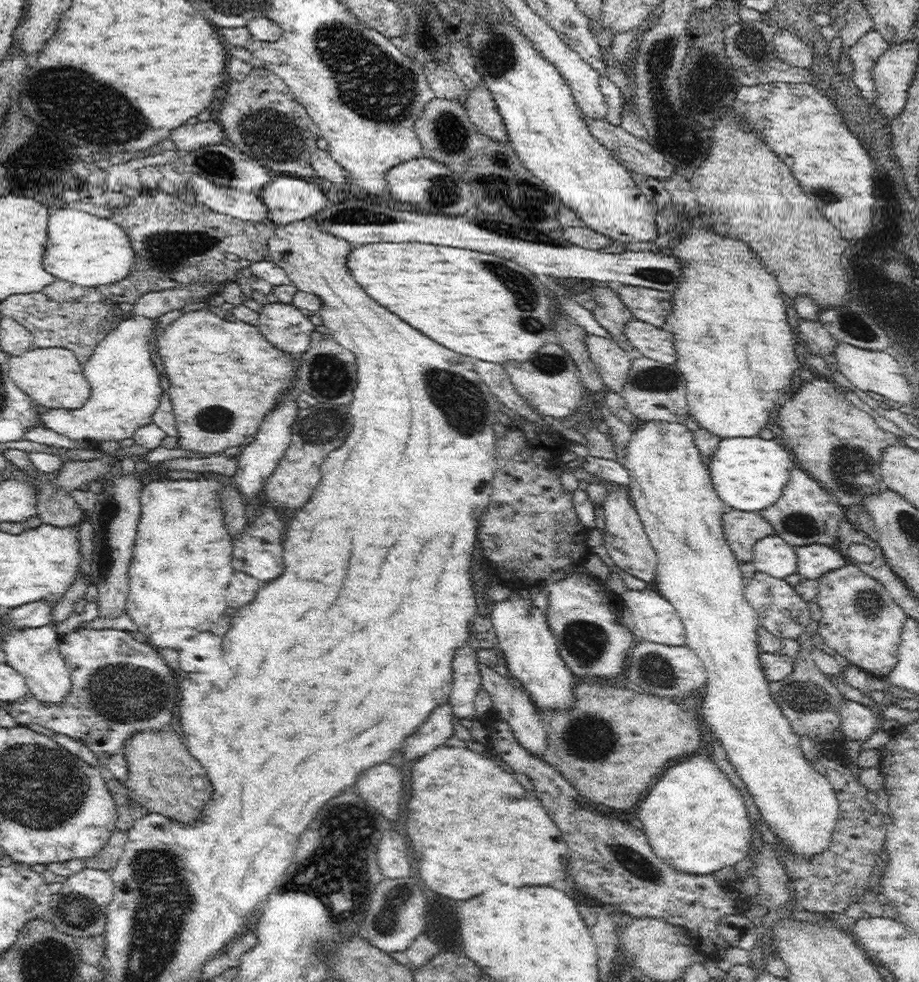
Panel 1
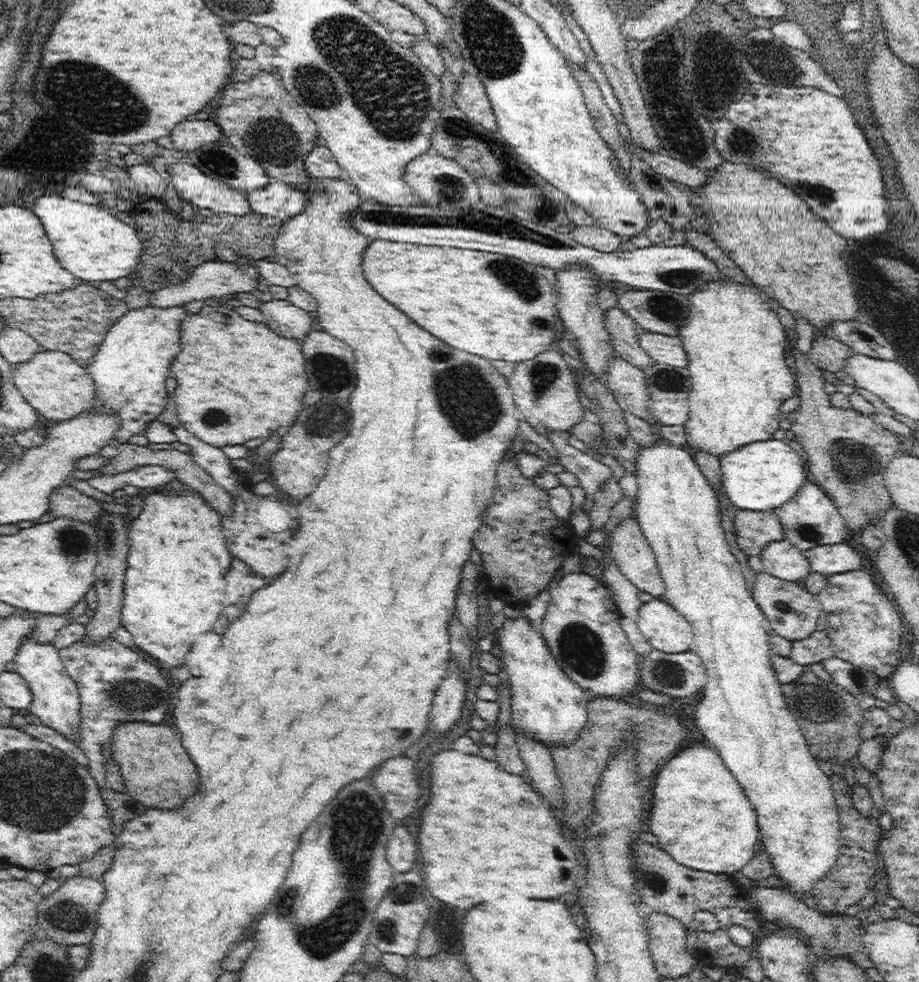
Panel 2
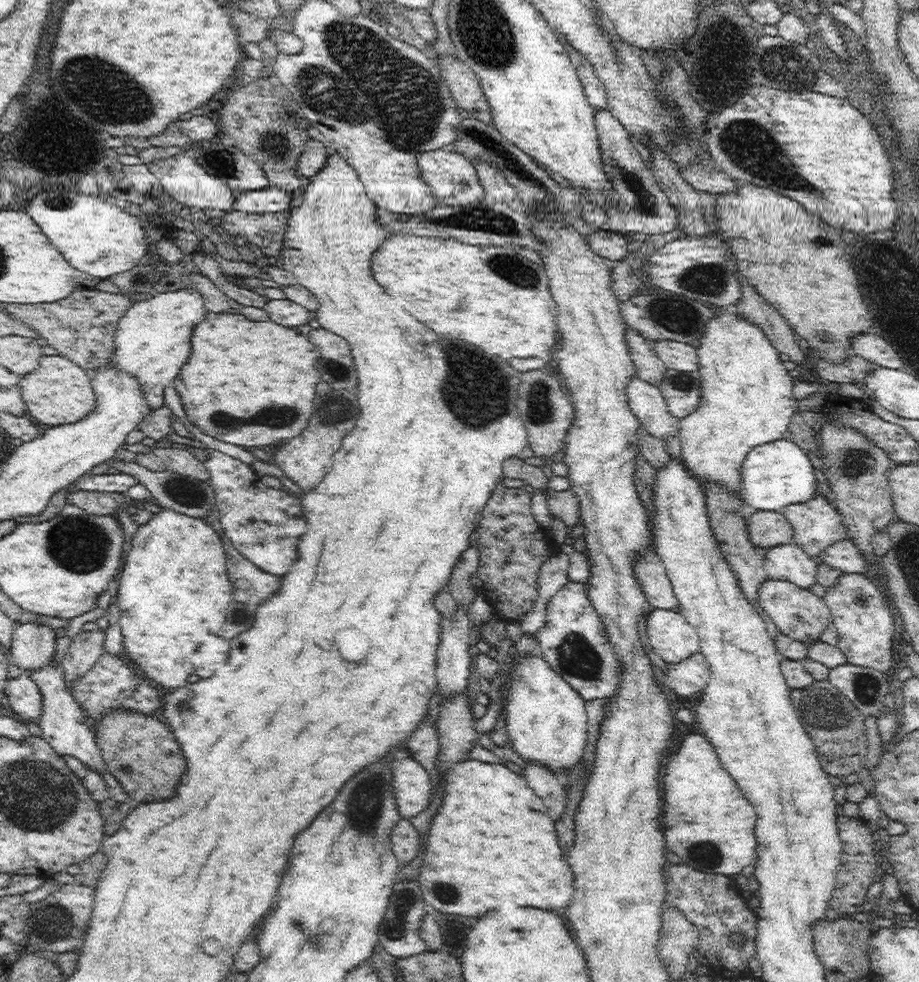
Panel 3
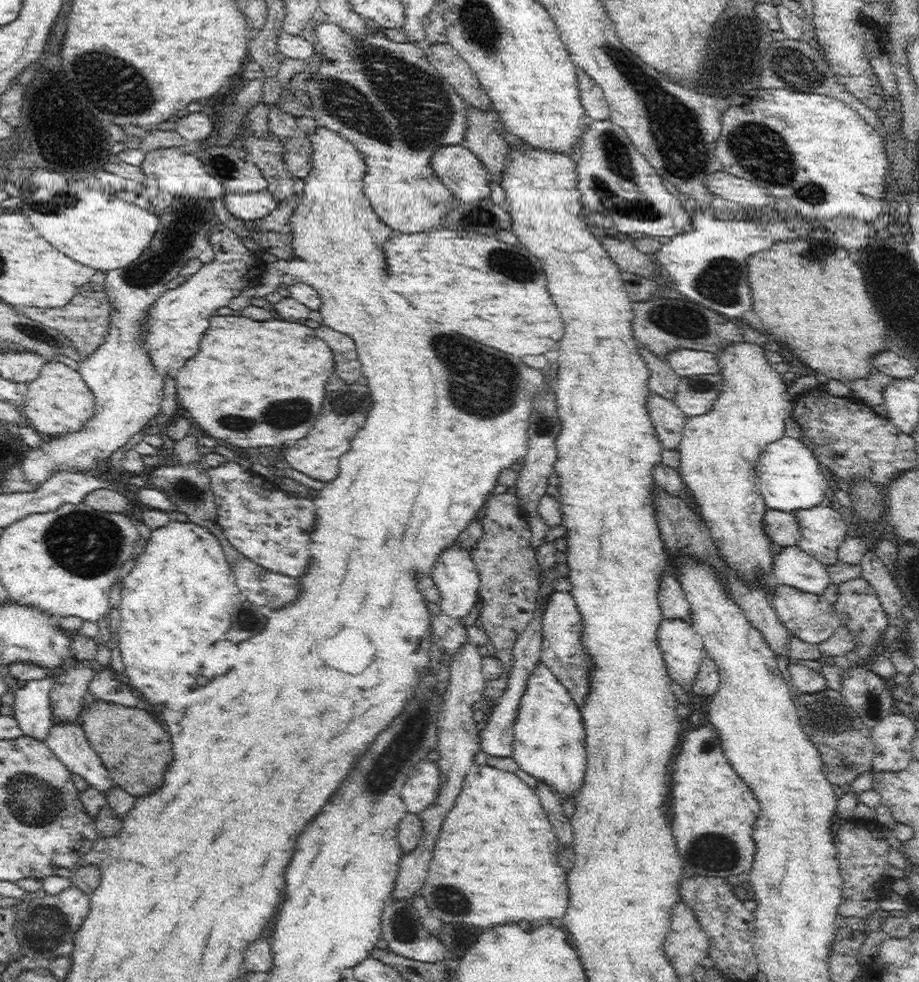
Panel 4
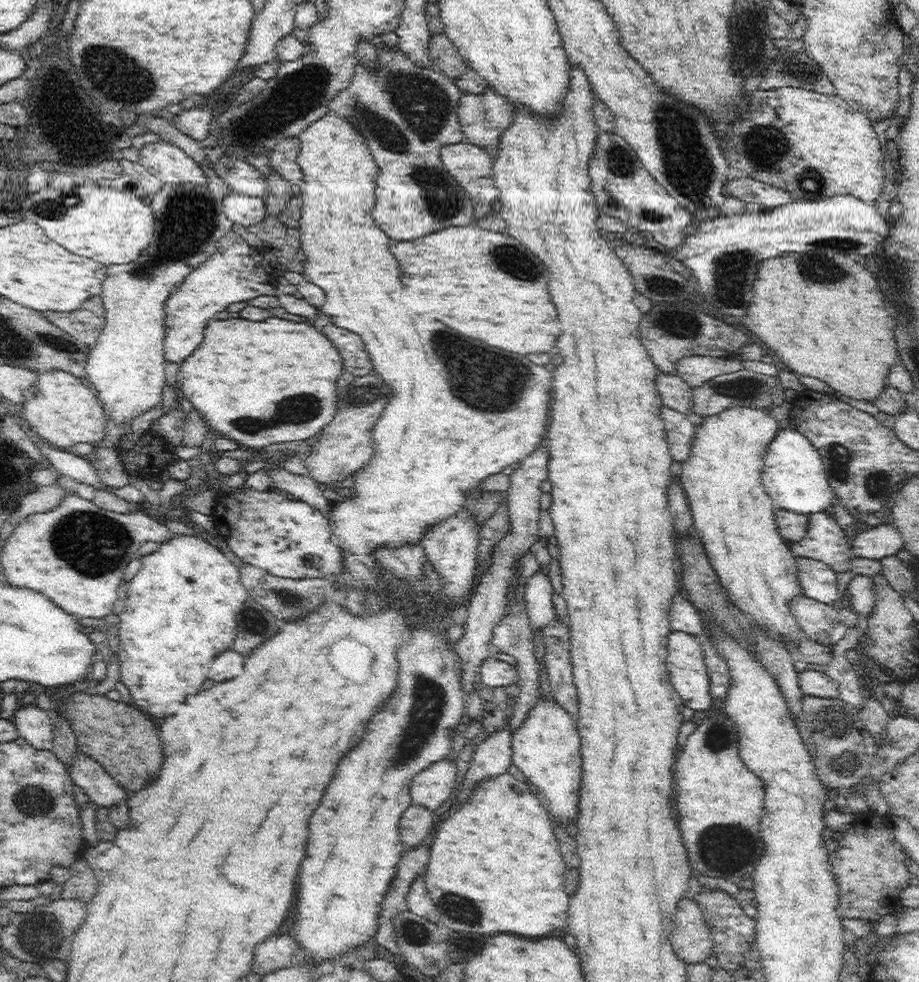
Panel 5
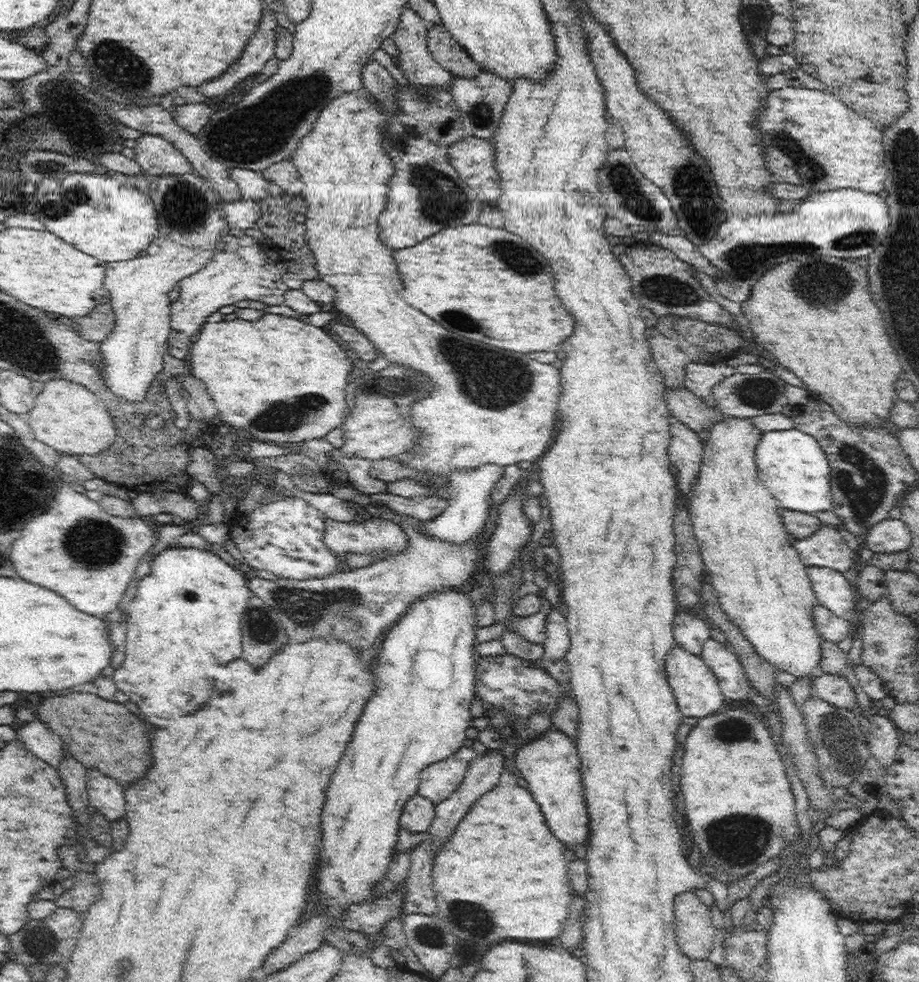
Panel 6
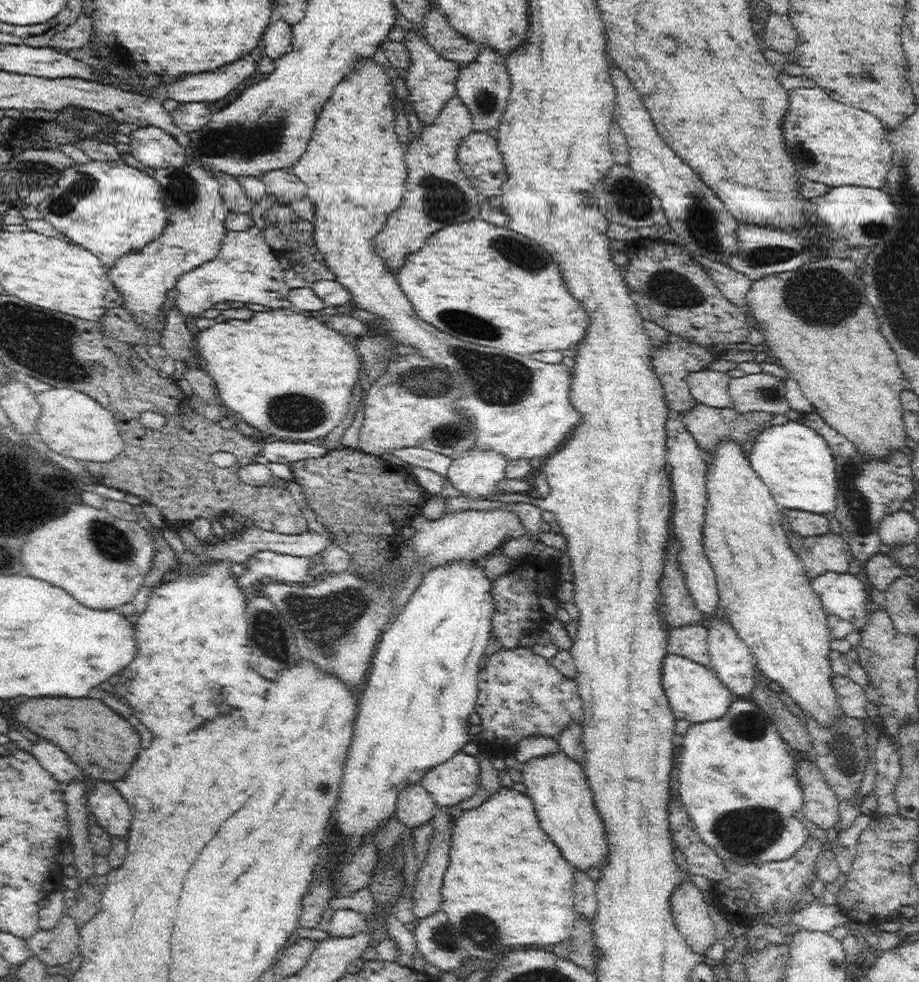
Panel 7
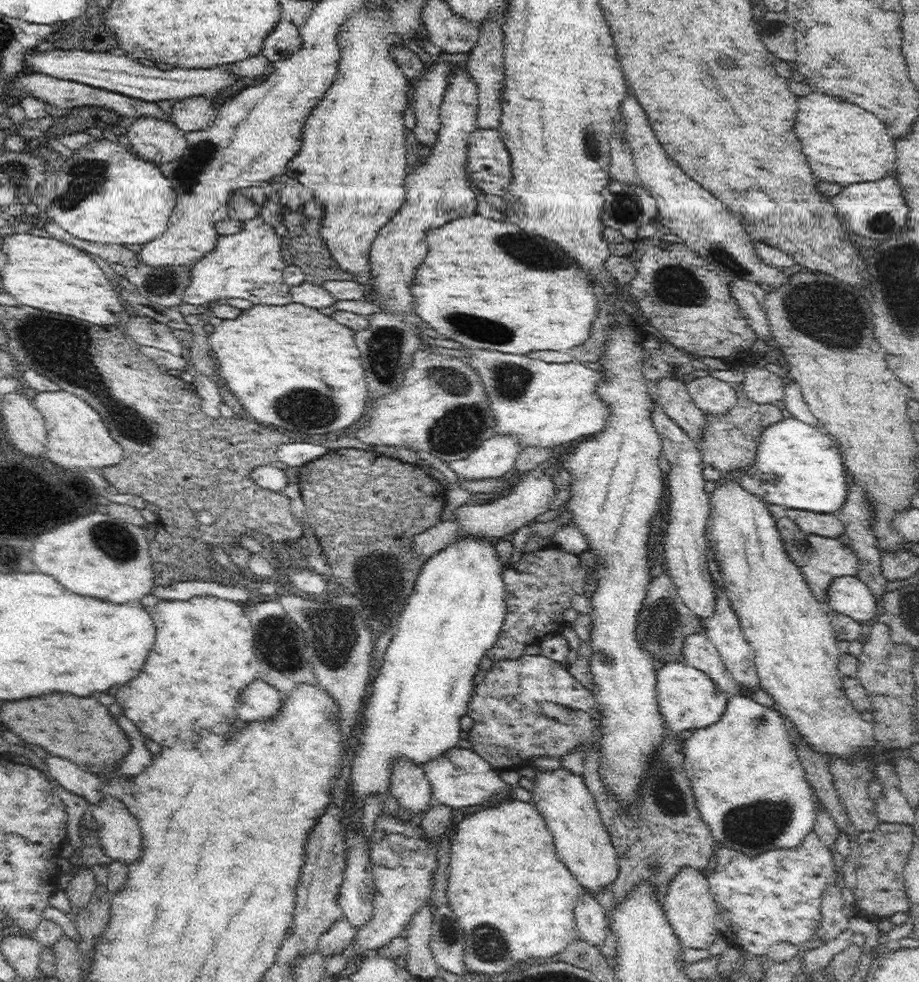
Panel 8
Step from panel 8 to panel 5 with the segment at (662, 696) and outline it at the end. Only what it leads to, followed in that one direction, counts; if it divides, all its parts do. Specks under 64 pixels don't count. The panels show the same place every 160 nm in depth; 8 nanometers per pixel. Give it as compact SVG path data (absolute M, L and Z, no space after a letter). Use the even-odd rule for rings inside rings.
M673 632L669 638L665 664L669 673L669 681L677 694L680 695L682 705L694 710L694 712L704 712L704 710L712 708L714 696L711 693L712 687L708 666L702 656L700 646L702 640L682 632Z

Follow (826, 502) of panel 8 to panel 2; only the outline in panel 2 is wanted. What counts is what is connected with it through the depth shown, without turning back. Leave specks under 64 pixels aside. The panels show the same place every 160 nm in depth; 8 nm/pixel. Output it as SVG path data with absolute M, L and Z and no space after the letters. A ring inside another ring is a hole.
M768 439L749 444L721 460L723 483L734 506L749 511L774 511L789 503L812 479L808 465L784 440Z

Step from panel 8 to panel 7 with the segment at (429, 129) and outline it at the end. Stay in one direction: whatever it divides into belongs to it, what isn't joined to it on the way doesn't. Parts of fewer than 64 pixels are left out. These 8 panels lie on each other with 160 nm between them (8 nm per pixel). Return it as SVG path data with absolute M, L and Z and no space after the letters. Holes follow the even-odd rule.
M406 32L406 43L412 52L412 66L405 73L406 86L409 92L409 106L420 119L424 128L434 126L440 116L440 111L446 101L457 94L457 80L463 66L462 62L451 61L442 56L436 49L418 32Z

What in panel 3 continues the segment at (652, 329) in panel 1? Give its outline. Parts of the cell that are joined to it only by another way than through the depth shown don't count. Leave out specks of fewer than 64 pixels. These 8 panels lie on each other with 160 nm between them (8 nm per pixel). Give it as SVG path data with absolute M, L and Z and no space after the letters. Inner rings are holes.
M660 341L656 345L660 360L663 360L669 369L690 372L699 370L699 352L694 345L676 341Z

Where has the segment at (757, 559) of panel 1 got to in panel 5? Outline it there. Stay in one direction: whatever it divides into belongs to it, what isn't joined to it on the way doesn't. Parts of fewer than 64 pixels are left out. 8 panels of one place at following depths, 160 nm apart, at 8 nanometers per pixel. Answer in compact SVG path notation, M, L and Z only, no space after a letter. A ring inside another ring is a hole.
M799 558L799 573L807 598L833 606L842 598L836 571L820 561Z

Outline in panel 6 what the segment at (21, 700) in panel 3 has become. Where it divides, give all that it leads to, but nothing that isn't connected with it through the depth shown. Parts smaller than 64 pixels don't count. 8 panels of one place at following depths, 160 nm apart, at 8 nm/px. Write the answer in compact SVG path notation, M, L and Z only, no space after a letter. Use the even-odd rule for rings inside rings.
M42 721L23 724L17 730L17 736L30 752L50 766L58 768L63 763L66 754L65 746Z

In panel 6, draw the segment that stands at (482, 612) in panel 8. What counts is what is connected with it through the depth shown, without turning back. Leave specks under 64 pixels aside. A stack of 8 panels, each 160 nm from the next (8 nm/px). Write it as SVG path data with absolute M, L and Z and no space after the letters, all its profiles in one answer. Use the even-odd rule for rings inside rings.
M444 586L444 588L436 588L430 590L423 596L420 596L405 611L405 614L396 622L396 624L385 634L378 644L378 662L374 666L374 676L376 676L376 692L372 692L372 696L368 698L364 712L356 724L356 730L352 734L352 740L340 760L340 766L332 778L332 784L328 788L328 800L326 800L326 810L324 810L324 850L322 850L322 858L328 858L330 866L320 866L320 896L322 900L333 906L333 913L338 912L348 904L366 902L365 898L369 895L370 887L378 879L384 880L387 874L388 865L392 859L391 853L397 842L397 835L400 826L399 818L402 812L404 802L419 792L420 773L431 764L447 759L450 755L456 754L459 748L464 747L464 740L468 740L468 728L470 728L471 708L476 700L476 666L478 655L476 646L476 636L478 636L478 616L476 616L476 604L474 600L468 596L468 592L460 590L460 586Z

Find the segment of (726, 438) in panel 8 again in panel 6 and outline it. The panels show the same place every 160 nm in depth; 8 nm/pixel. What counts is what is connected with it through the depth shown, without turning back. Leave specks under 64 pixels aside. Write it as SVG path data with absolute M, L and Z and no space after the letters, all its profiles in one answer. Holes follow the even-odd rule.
M686 386L683 389L668 391L667 402L671 414L696 434L704 432L706 428L712 430L719 422L730 417L720 412L718 408L706 405Z

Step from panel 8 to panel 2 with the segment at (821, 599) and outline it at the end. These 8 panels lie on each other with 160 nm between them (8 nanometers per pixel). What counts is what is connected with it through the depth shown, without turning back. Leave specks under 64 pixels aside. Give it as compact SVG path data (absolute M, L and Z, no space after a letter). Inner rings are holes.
M812 479L806 482L794 499L780 508L775 508L774 512L782 521L785 538L796 548L803 551L809 551L811 548L822 545L833 545L844 542L844 538L849 534L846 523L842 520L830 497Z

